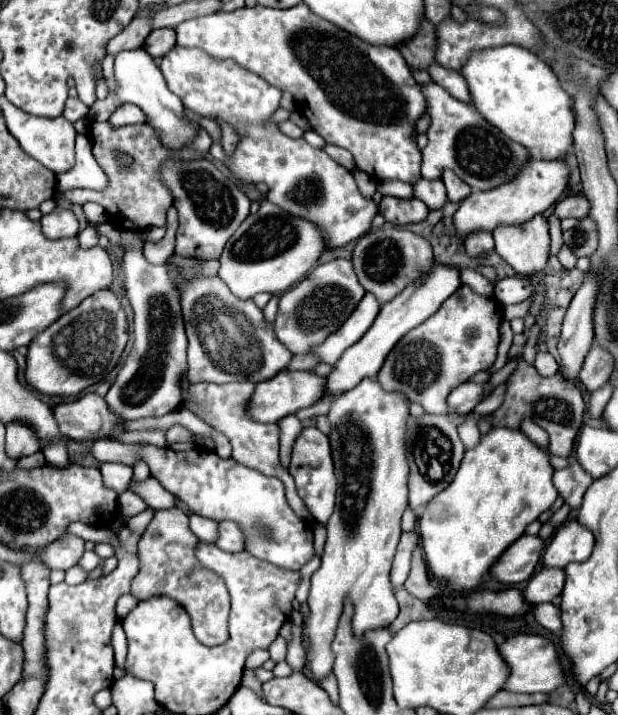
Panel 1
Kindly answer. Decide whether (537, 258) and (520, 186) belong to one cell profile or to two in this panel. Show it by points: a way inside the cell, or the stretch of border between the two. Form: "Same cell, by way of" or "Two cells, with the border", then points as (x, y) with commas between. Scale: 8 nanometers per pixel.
Two cells, with the border (492, 233), (500, 226), (519, 226), (529, 222), (538, 214), (542, 215)

